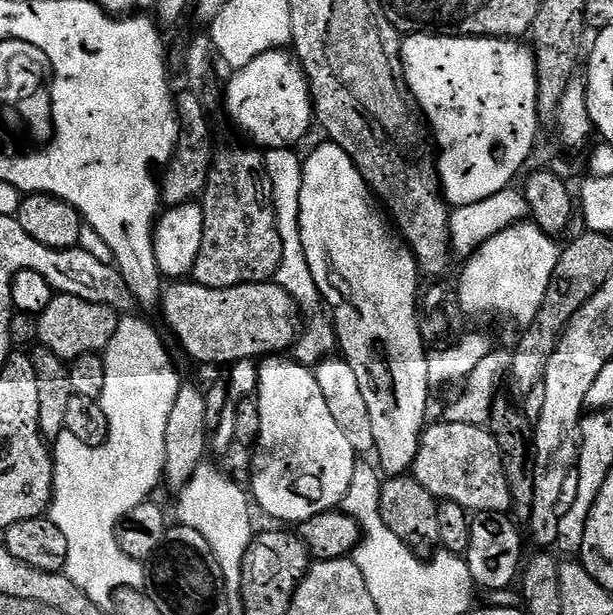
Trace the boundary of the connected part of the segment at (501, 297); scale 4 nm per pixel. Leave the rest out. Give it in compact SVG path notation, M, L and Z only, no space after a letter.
M532 221L514 223L508 229L496 233L496 237L479 247L475 255L465 260L466 268L462 271L462 280L456 283L458 303L463 312L470 315L503 315L514 323L525 325L531 323L540 309L540 301L544 301L544 293L548 293L548 281L552 281L552 273L556 269L556 261L560 247L551 236L544 234Z

